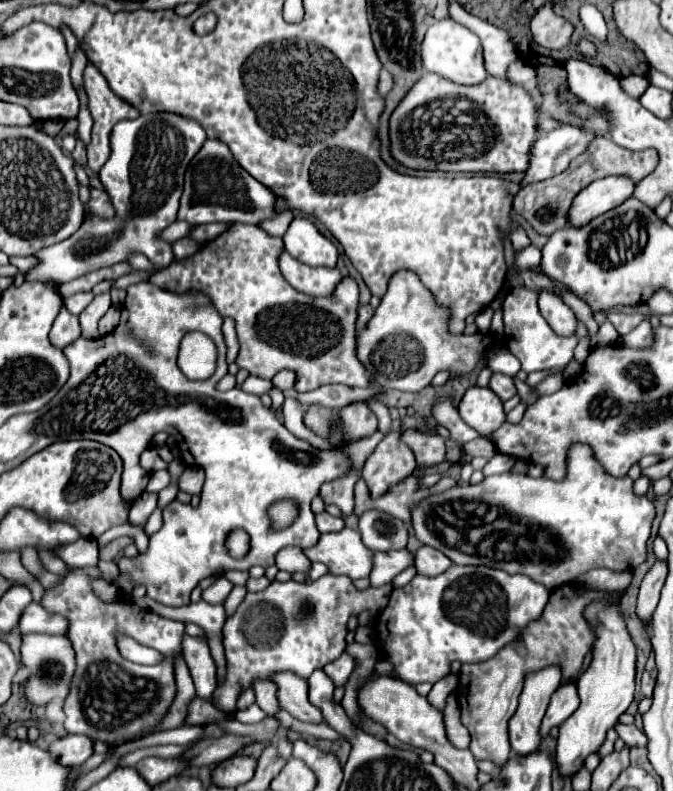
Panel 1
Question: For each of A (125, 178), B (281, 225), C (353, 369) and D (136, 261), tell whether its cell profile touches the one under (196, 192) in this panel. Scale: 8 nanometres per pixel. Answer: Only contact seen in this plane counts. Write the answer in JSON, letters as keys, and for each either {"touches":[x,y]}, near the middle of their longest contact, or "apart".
{"A":{"touches":[184,176]},"B":{"touches":[267,219]},"C":{"touches":[245,223]},"D":"apart"}

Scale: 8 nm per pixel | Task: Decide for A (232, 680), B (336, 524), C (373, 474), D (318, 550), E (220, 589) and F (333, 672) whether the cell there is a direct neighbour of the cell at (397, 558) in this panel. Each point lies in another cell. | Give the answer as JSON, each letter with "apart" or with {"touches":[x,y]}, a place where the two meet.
{"A":{"touches":[379,585]},"B":"apart","C":"apart","D":{"touches":[371,564]},"E":"apart","F":"apart"}

